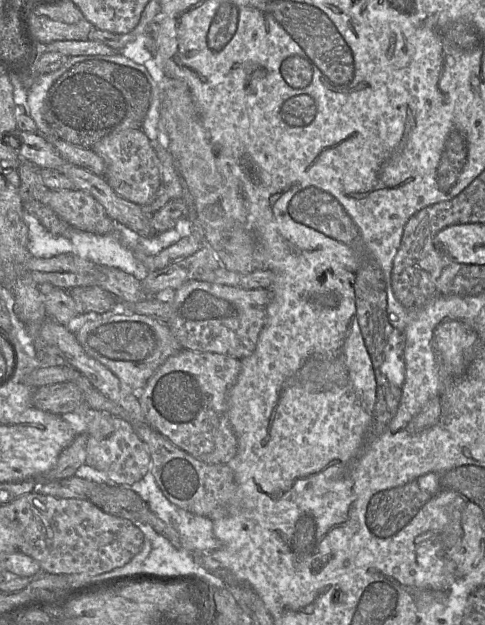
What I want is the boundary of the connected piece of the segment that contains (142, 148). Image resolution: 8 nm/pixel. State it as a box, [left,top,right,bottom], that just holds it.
[92,129,161,205]

